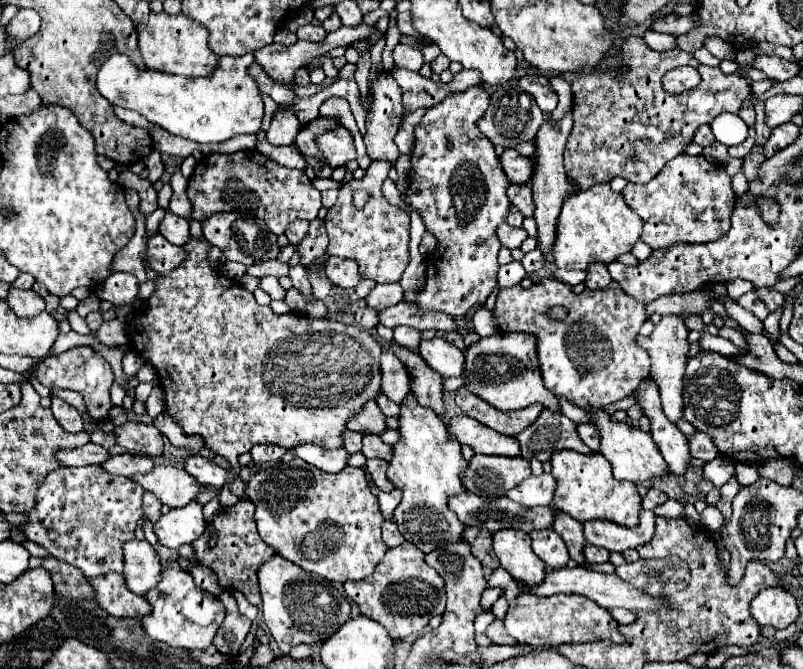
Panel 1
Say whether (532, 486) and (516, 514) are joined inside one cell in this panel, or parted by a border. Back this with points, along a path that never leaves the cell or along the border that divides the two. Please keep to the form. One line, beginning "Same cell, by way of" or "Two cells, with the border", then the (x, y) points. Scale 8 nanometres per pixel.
Two cells, with the border (507, 496), (509, 499), (515, 501), (515, 503), (520, 503), (521, 505), (527, 507), (552, 506)

